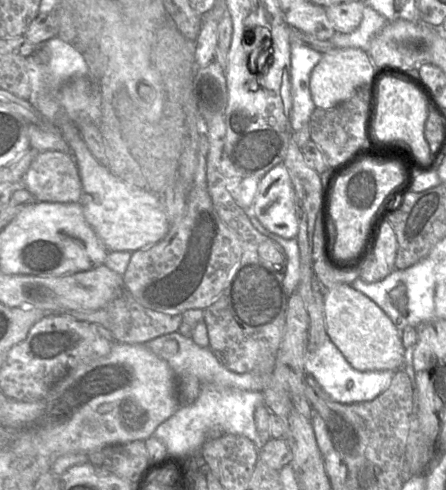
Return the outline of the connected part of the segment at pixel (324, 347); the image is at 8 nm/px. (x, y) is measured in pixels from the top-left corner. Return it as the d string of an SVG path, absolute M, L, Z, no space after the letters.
M329 337L316 350L309 350L306 353L305 368L333 400L343 404L375 399L389 388L396 372L396 370L358 371L354 369Z

